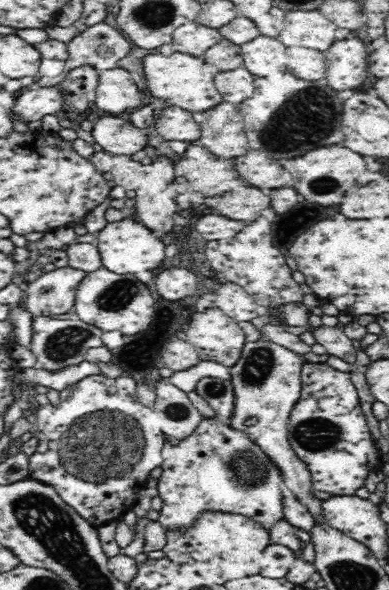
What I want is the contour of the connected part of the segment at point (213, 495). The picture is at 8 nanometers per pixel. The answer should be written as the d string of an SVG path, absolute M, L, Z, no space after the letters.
M204 419L197 430L186 439L177 441L175 453L161 463L163 475L157 481L157 495L163 502L159 509L158 520L165 529L189 527L201 511L224 511L241 514L260 523L267 531L283 515L283 483L281 473L269 456L259 446L252 443L248 436L231 426L221 425L217 419Z

